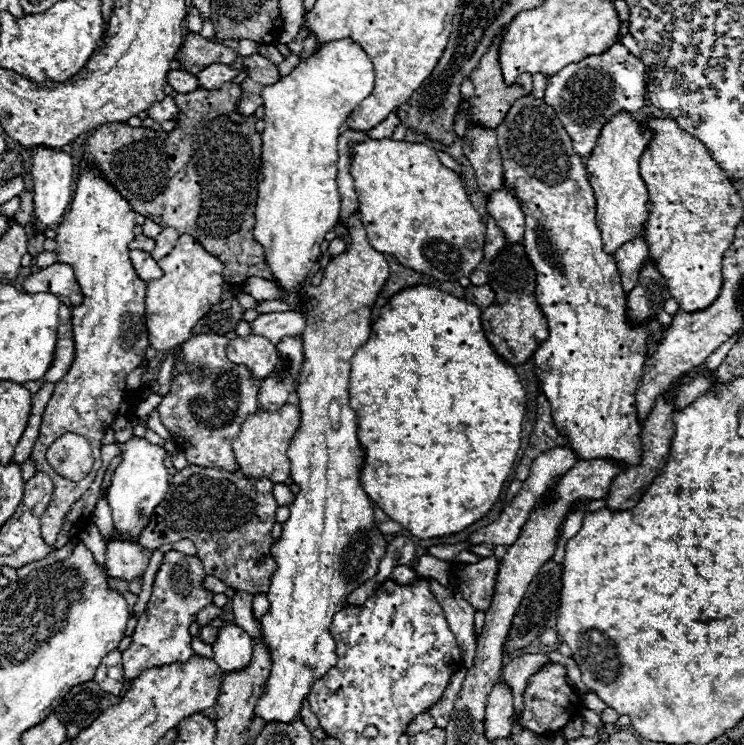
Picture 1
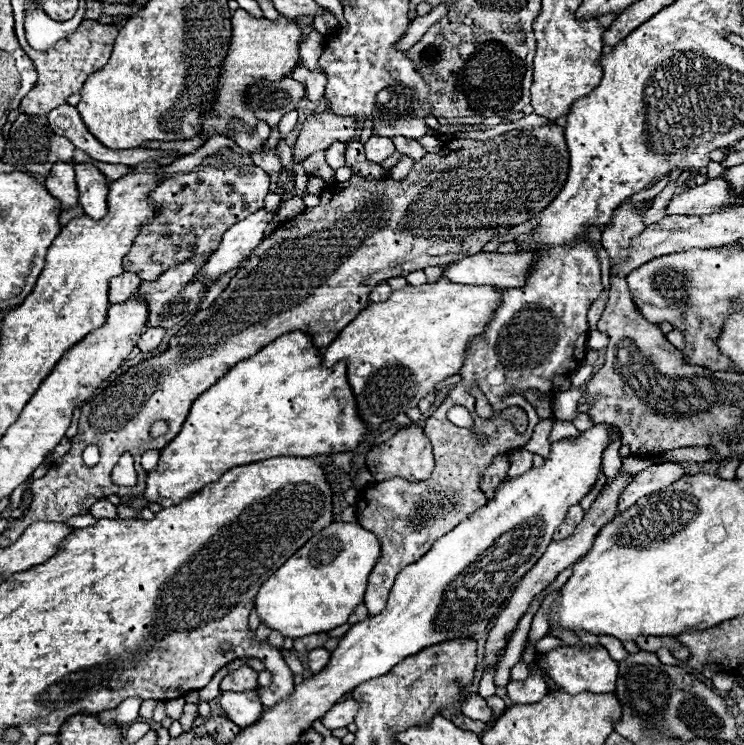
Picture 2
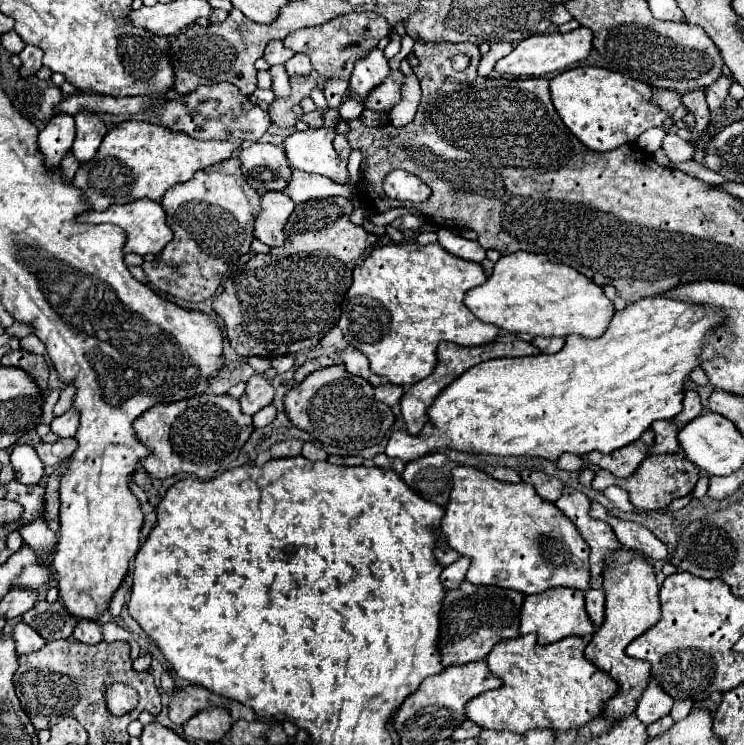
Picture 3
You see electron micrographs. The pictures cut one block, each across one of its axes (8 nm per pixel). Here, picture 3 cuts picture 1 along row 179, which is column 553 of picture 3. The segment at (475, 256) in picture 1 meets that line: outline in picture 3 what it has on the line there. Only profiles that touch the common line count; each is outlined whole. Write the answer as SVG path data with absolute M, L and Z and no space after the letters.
M644 296L638 302L628 304L624 310L616 312L612 322L610 322L610 330L604 332L604 336L596 338L596 340L584 340L582 336L568 336L566 344L560 352L556 354L536 354L536 356L526 356L526 358L496 358L496 360L486 360L474 368L470 368L468 372L464 372L460 378L456 378L440 396L438 400L434 400L432 408L428 410L430 420L424 426L424 438L420 436L410 436L406 432L394 432L388 440L386 446L386 454L390 458L402 458L404 462L416 460L428 452L432 452L434 448L456 448L462 452L480 452L480 454L494 454L494 456L540 456L546 460L556 460L562 452L572 452L572 454L588 454L592 450L598 452L614 452L634 440L638 440L654 420L670 420L676 414L682 412L682 400L684 394L680 394L684 390L684 382L690 378L694 368L702 366L702 352L704 352L704 344L706 338L716 332L720 326L724 326L724 312L720 312L722 308L712 308L706 304L692 304L692 302L682 302L682 300L674 300L668 296Z

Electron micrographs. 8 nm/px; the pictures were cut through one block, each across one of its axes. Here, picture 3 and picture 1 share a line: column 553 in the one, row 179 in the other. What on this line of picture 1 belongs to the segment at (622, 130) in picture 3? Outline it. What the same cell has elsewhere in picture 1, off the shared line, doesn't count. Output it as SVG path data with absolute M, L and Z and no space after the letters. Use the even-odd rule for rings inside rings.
M82 162L74 200L68 214L58 224L54 238L58 262L72 266L80 290L84 292L82 306L72 308L76 356L68 374L54 386L54 394L42 416L40 436L36 438L30 456L36 470L48 474L54 482L52 500L46 512L40 516L40 532L48 546L54 546L56 536L62 528L62 520L70 506L94 482L96 472L102 466L100 446L104 432L116 420L118 408L126 396L126 376L144 362L146 348L150 346L148 328L142 318L146 312L146 282L136 276L128 256L128 242L134 238L134 232L126 232L126 224L136 226L134 218L136 212L128 206L128 202L104 178L96 176L94 170L86 170ZM66 432L84 436L92 446L94 466L82 482L72 482L68 478L62 478L60 474L54 474L46 460L46 450L50 448L50 444Z

